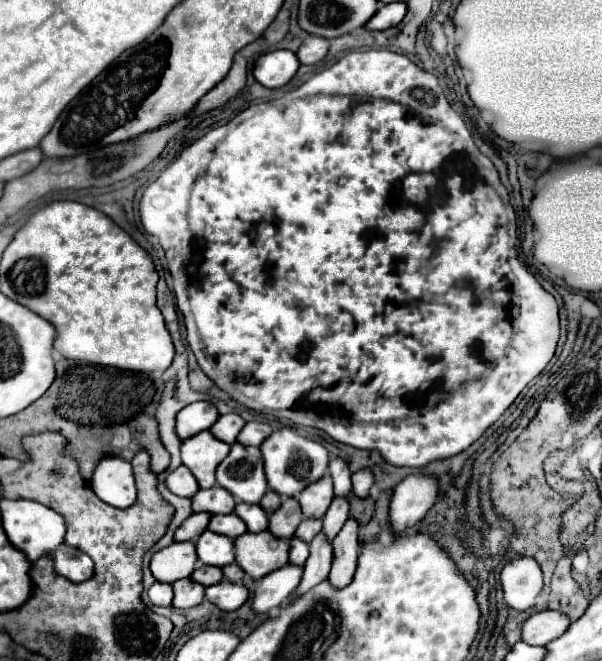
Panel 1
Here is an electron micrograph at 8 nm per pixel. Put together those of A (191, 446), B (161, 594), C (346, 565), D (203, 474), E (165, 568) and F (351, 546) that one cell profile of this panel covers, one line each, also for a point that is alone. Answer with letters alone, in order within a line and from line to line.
A D
B
C F
E

